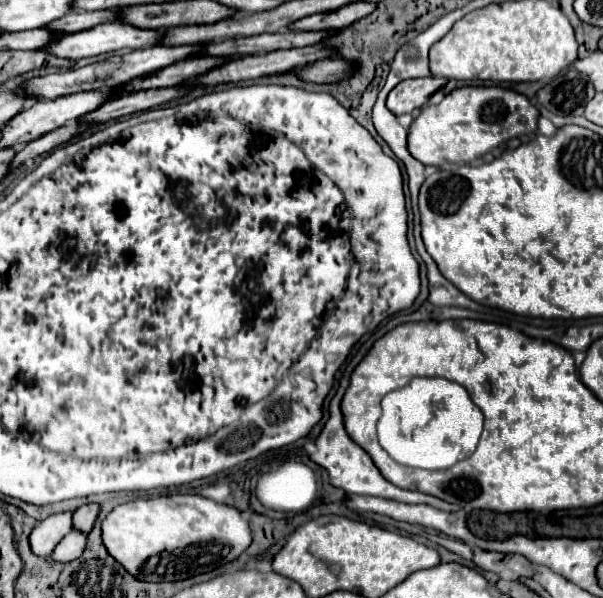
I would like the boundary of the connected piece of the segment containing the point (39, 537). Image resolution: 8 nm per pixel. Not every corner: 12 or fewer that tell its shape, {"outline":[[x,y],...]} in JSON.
{"outline":[[71,512],[39,522],[29,544],[35,556],[49,556],[71,532]]}

